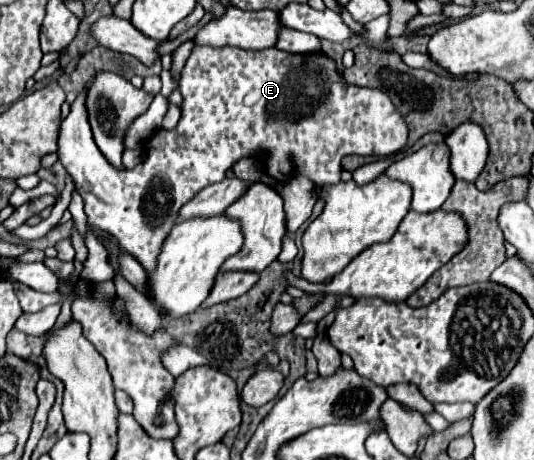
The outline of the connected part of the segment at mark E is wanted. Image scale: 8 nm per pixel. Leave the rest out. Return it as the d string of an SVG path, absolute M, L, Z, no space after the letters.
M195 46L183 72L181 72L181 94L183 94L183 104L181 104L181 118L179 118L179 124L173 128L173 130L163 130L159 128L155 134L153 134L153 140L149 138L147 142L147 150L145 150L145 158L143 162L139 162L133 170L117 170L115 166L112 166L106 158L101 154L101 150L97 148L95 140L87 136L87 112L83 110L85 108L85 90L79 94L79 98L73 102L71 106L71 112L69 116L63 120L61 124L61 130L59 130L59 148L57 148L57 154L59 154L59 160L61 164L67 168L67 172L71 174L73 182L75 182L75 188L77 192L81 194L83 202L85 202L85 214L89 216L89 224L91 226L99 226L101 230L107 230L117 242L119 246L123 246L123 250L127 250L129 254L135 254L135 258L139 258L139 262L143 264L145 270L151 270L151 266L155 266L155 254L159 254L159 246L163 244L163 238L167 236L167 230L171 230L173 226L173 220L175 220L175 214L179 212L179 206L183 206L183 202L189 202L199 190L203 190L205 186L209 184L215 184L215 182L221 182L225 178L225 172L235 164L239 162L241 158L249 156L249 158L257 158L259 154L263 156L263 150L265 150L265 170L271 178L275 178L277 182L287 182L295 176L305 176L309 178L317 188L323 188L323 186L331 186L331 184L337 184L341 178L341 158L347 156L347 154L359 154L359 156L389 156L389 154L395 154L399 152L405 142L407 142L407 124L403 122L403 116L395 110L391 98L381 92L381 90L371 90L371 88L363 88L363 86L353 86L353 84L347 84L343 80L343 74L337 70L337 64L331 56L327 56L325 52L313 52L313 54L291 54L291 52L283 52L283 50L277 50L277 48L265 48L265 50L259 50L259 52L249 52L249 50L235 50L235 48L211 48L211 46Z

